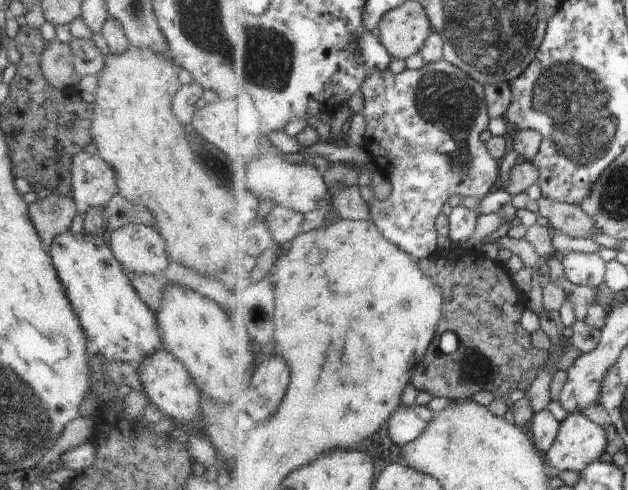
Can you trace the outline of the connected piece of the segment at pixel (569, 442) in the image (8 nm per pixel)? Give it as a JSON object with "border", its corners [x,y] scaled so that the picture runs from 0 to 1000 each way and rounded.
{"border":[[[911,843],[893,865],[890,894],[869,933],[892,961],[927,965],[955,941],[968,910],[965,873],[927,843]]]}

